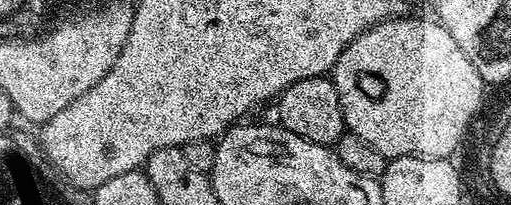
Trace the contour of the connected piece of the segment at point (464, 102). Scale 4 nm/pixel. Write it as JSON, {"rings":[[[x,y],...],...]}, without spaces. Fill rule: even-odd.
{"rings":[[[410,16],[392,17],[365,29],[356,39],[352,39],[352,43],[348,43],[348,47],[344,47],[332,70],[346,129],[389,160],[450,153],[468,117],[483,108],[483,79],[468,55],[456,47],[456,39],[452,39],[452,35],[448,35],[437,20],[421,21]]]}

